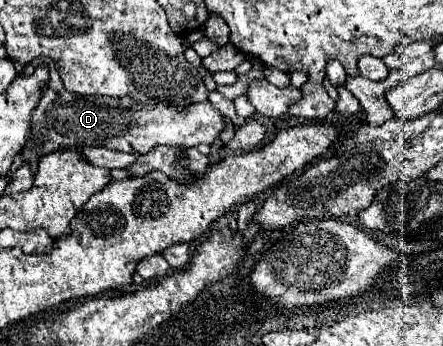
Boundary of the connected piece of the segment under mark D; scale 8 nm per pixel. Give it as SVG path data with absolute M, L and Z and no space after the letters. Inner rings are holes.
M52 65L50 85L42 97L42 105L34 111L34 131L42 135L32 149L22 153L22 161L36 169L40 157L60 149L82 149L82 147L110 147L118 151L148 153L154 145L168 147L196 147L200 143L214 143L224 129L224 117L212 107L212 103L196 103L182 111L162 103L138 103L134 99L106 99L100 95L84 97L64 89L62 79ZM46 141L54 141L44 145ZM40 145L40 147L38 147Z

